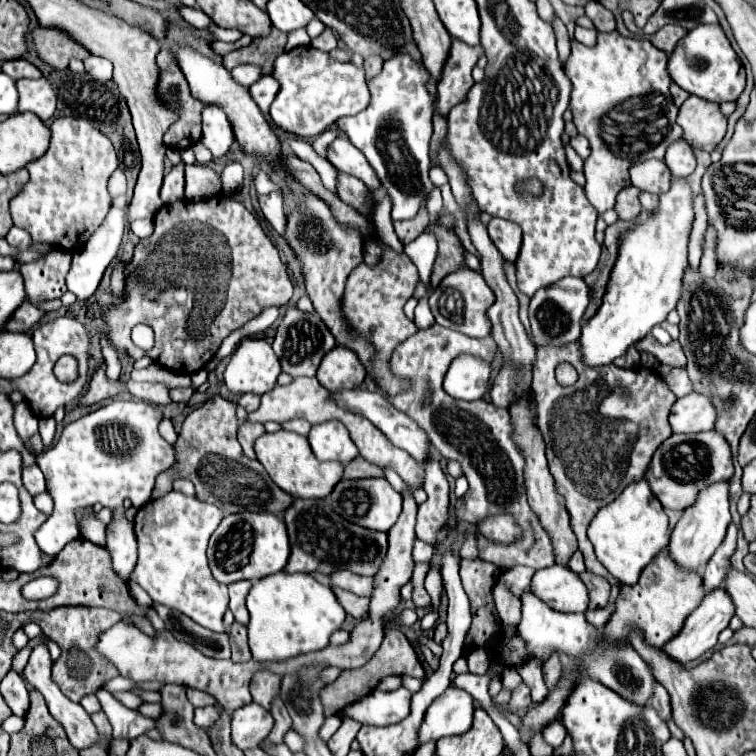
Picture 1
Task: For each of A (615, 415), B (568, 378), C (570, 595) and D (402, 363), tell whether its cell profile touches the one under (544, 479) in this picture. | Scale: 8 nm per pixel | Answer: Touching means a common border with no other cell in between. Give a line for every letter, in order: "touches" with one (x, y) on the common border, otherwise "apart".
A: touches (554, 483)
B: apart
C: touches (561, 565)
D: touches (525, 488)

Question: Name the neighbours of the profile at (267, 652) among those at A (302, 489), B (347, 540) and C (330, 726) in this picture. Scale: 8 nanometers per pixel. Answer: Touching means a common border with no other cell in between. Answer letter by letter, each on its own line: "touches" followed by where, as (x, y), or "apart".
A: apart
B: touches (297, 572)
C: apart

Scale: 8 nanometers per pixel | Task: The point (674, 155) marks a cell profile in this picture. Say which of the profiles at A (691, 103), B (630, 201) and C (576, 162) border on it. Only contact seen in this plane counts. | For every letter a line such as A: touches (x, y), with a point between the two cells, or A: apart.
A: touches (688, 143)
B: apart
C: apart

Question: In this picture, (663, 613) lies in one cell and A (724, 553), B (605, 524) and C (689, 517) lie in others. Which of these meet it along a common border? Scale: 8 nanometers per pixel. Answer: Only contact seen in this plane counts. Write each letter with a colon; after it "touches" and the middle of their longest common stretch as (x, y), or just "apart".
A: touches (702, 582)
B: touches (644, 567)
C: touches (680, 564)

